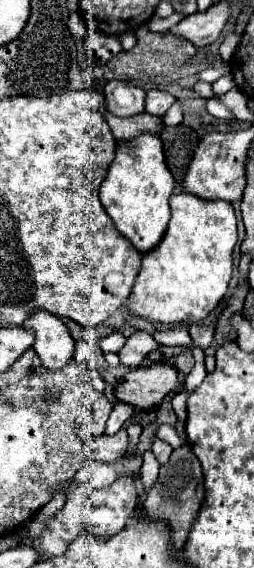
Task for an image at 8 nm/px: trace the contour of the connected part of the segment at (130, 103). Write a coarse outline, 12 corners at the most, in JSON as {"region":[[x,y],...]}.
{"region":[[127,81],[103,87],[107,111],[131,117],[145,111],[145,91]]}

